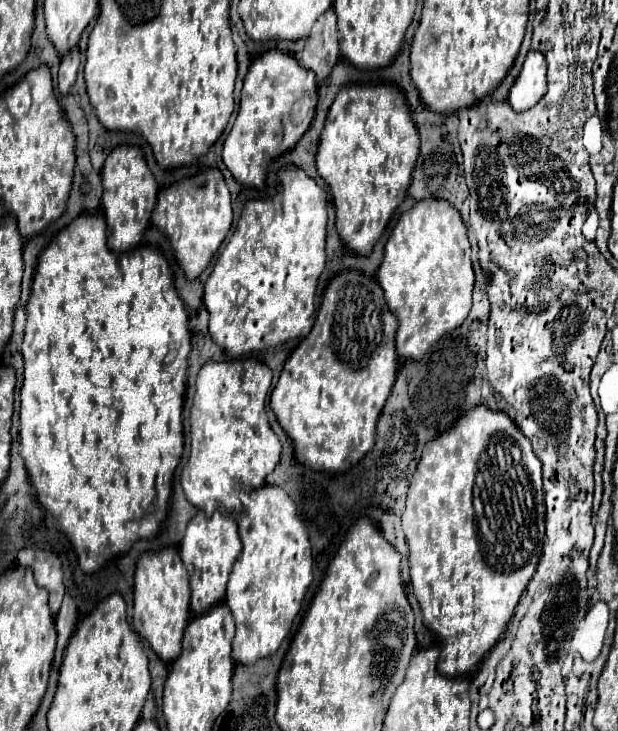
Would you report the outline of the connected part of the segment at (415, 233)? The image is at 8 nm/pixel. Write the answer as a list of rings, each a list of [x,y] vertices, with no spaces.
[[[424,199],[398,219],[384,251],[376,281],[398,317],[396,349],[402,359],[422,359],[424,351],[464,323],[472,307],[474,271],[470,243],[460,213],[446,201]]]

